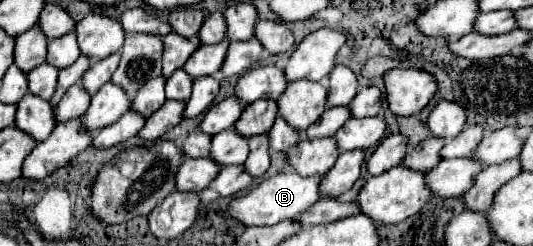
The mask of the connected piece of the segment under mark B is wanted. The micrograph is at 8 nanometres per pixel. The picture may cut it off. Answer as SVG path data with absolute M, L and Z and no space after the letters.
M293 170L279 172L277 176L255 186L249 194L235 198L229 204L229 216L233 216L235 220L239 220L245 226L265 226L265 224L277 224L281 220L297 220L301 216L301 212L311 208L321 198L321 194L319 194L321 180L323 180L323 176L303 178L301 174L297 174Z

